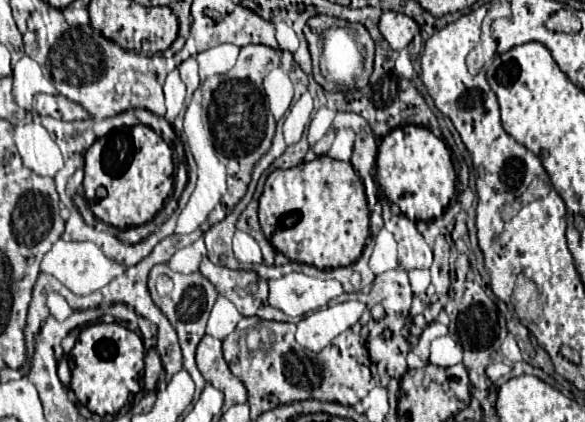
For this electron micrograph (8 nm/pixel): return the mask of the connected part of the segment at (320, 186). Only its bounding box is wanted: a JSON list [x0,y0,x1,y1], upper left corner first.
[259,155,369,269]

